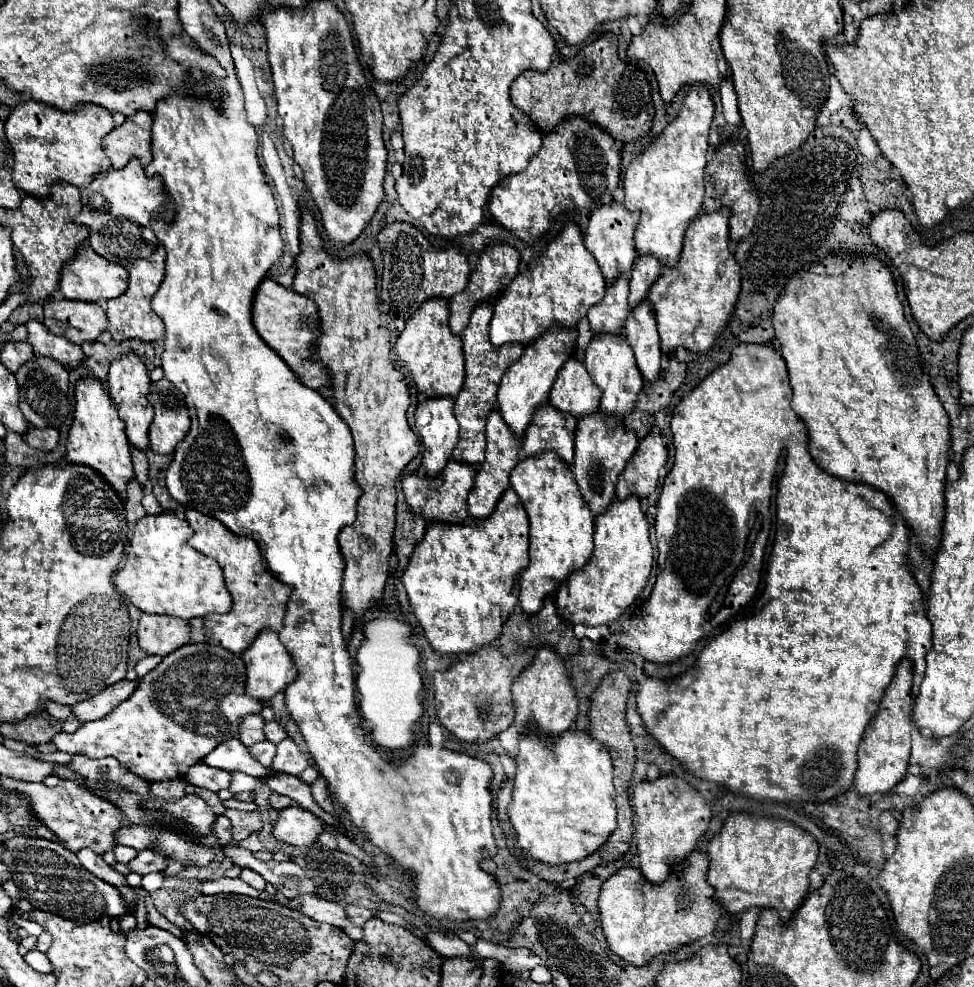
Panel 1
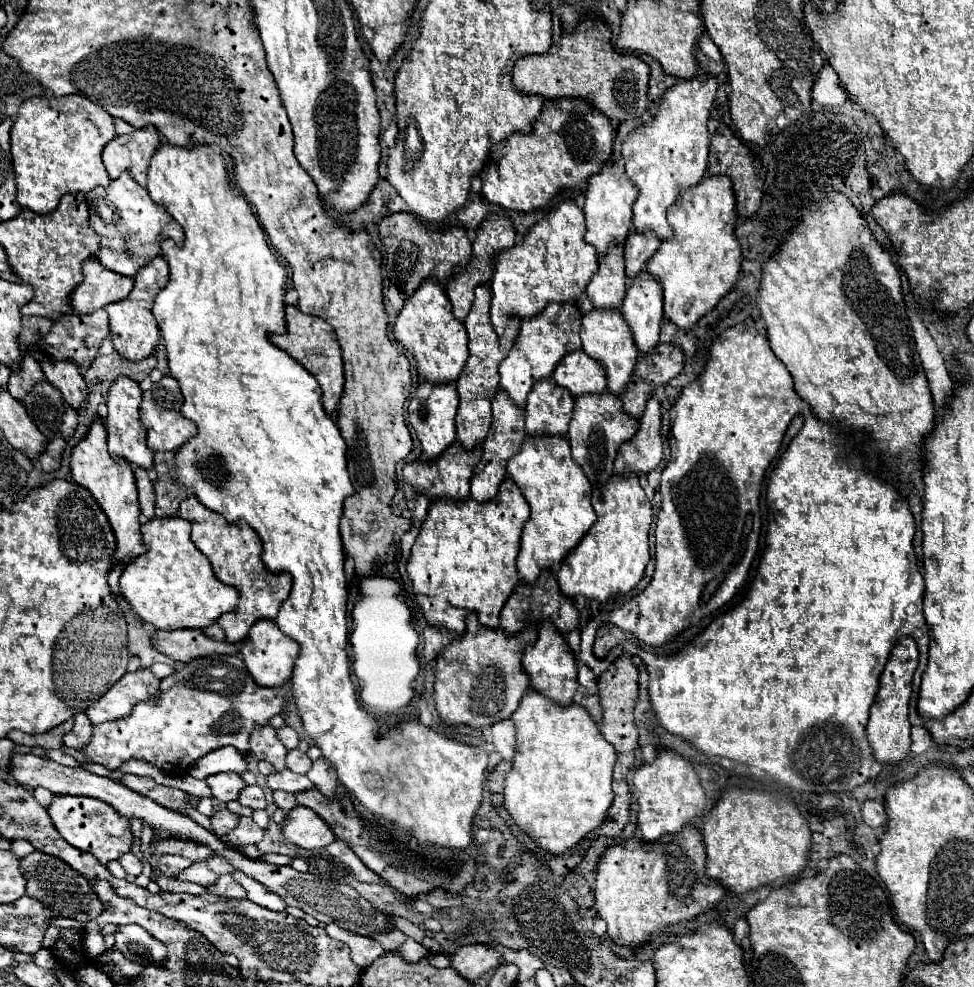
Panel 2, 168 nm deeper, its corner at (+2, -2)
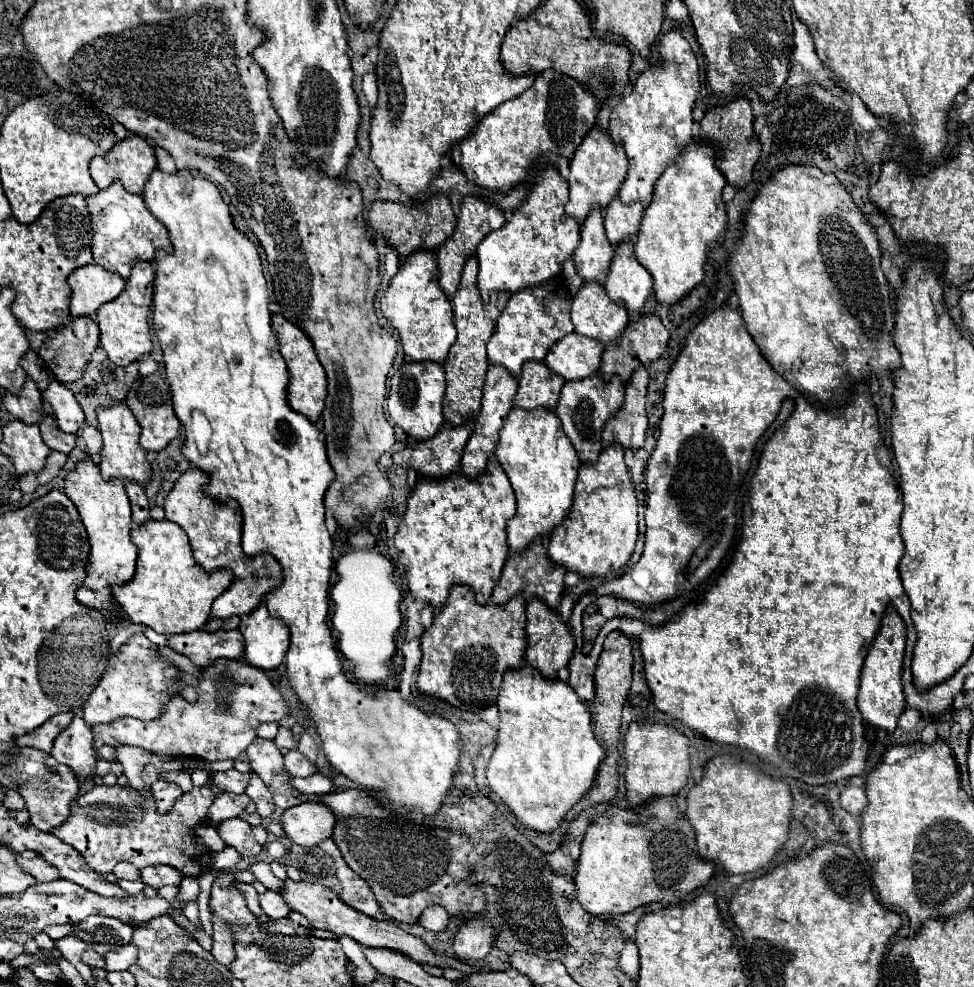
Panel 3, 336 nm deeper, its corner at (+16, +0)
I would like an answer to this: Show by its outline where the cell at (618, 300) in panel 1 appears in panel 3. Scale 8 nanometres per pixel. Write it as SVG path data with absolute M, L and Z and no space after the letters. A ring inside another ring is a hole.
M594 208L592 214L588 214L580 228L580 236L582 236L580 246L576 248L572 258L576 272L584 282L604 284L610 270L610 262L614 258L614 248L606 238L600 208Z

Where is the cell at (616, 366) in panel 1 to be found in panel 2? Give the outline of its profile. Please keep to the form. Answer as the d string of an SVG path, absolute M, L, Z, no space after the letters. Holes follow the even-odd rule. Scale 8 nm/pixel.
M594 308L582 318L582 328L580 328L580 338L582 338L582 348L588 356L598 360L606 368L606 378L608 378L608 390L616 396L622 394L622 388L626 388L626 382L630 382L630 372L634 372L634 364L638 358L638 348L634 348L632 332L616 308Z

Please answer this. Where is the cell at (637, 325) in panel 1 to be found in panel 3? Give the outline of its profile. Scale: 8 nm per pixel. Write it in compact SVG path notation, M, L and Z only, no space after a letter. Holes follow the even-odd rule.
M624 242L624 246L618 246L604 288L612 302L624 304L630 320L642 316L642 308L652 294L652 278L634 258L634 244Z

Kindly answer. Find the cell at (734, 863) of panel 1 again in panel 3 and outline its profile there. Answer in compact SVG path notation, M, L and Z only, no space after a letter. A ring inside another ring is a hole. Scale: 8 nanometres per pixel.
M718 756L706 764L702 780L688 792L686 818L696 832L698 854L704 860L720 862L728 874L756 872L770 866L788 840L792 796L786 782L766 776L752 764Z

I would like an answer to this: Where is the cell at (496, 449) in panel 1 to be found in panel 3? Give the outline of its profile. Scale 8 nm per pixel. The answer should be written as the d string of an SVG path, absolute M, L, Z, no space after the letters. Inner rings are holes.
M490 366L488 368L486 382L484 382L484 394L482 394L482 410L476 418L474 432L472 432L472 436L464 448L464 458L462 458L462 466L460 466L460 472L464 476L470 476L470 478L480 476L484 472L488 460L494 456L494 450L498 444L498 432L508 418L508 412L512 408L512 400L516 396L516 388L518 388L518 380L514 376L510 376L508 370L502 370L502 366Z

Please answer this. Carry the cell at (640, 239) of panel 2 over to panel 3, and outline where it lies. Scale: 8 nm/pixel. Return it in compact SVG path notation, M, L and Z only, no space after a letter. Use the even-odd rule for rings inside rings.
M618 198L610 202L610 206L604 212L604 224L612 248L618 248L622 242L636 240L642 216L644 216L644 208L640 202L628 206L622 204Z

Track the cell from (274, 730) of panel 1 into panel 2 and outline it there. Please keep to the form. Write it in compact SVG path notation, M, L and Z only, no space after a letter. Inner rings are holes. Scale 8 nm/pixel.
M284 726L284 728L280 728L278 730L278 738L284 742L284 746L288 748L288 750L294 750L294 748L298 748L298 734L290 728L290 726Z

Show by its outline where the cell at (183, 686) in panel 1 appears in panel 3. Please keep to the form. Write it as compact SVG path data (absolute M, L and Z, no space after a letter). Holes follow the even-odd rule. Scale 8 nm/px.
M218 660L206 668L202 668L202 682L196 686L198 700L188 702L182 696L172 696L162 710L162 716L156 720L138 720L138 718L118 718L110 724L96 724L90 726L94 734L94 750L100 750L102 746L138 746L142 750L148 750L156 756L170 756L170 758L206 758L206 760L236 760L244 754L244 750L256 740L258 726L268 720L282 720L288 714L288 708L280 696L280 692L274 688L274 684L268 680L268 676L262 670L256 670L254 666L246 666L242 660Z

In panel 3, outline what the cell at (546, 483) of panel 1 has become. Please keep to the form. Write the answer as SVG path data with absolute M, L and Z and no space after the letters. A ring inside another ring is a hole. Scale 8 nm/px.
M512 408L496 446L496 460L504 468L516 494L516 516L508 522L510 554L520 554L536 536L548 538L560 522L568 518L574 504L574 484L580 468L574 446L562 432L560 420L550 410Z

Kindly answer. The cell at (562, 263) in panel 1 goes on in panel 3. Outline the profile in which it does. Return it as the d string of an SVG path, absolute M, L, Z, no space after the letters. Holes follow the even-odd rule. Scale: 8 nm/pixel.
M546 168L514 216L478 244L478 288L482 302L488 302L490 292L516 294L524 288L550 282L562 272L564 262L572 258L580 242L580 224L564 212L566 202L568 184L556 168Z

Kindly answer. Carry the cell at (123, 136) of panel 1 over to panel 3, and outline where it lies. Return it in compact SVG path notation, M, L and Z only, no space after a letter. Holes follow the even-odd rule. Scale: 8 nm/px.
M126 136L116 142L108 154L96 156L90 162L90 174L100 190L108 188L112 180L120 180L132 194L140 194L144 190L154 168L154 146L142 136Z

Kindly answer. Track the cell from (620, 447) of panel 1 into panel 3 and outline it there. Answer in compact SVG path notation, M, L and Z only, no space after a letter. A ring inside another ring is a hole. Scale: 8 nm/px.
M590 376L576 382L566 382L560 394L560 402L556 406L556 416L562 422L564 434L570 438L572 446L578 452L578 458L582 464L594 464L600 450L602 450L602 428L604 424L616 416L620 410L620 404L624 402L624 384L620 378L610 380L604 386L604 380L600 376Z

